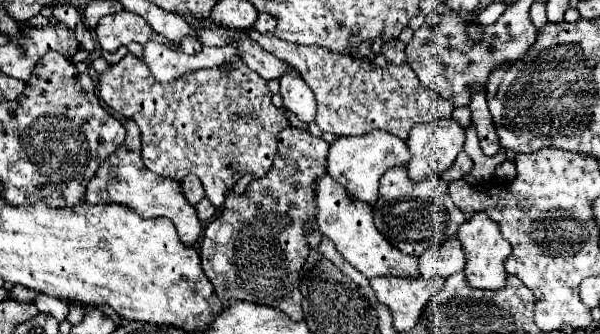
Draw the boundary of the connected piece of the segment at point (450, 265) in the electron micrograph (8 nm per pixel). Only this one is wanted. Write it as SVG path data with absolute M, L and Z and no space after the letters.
M449 239L439 247L427 249L419 257L419 273L423 277L449 277L453 273L463 271L465 257L461 251L461 243L457 239Z

